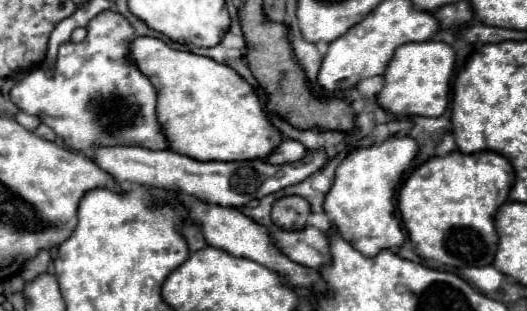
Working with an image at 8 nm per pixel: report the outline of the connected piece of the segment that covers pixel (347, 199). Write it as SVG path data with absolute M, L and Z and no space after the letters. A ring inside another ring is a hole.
M389 136L379 144L355 148L336 169L333 188L325 196L325 212L339 234L363 256L375 256L381 250L403 244L405 236L397 218L397 190L417 152L419 146L411 136Z

